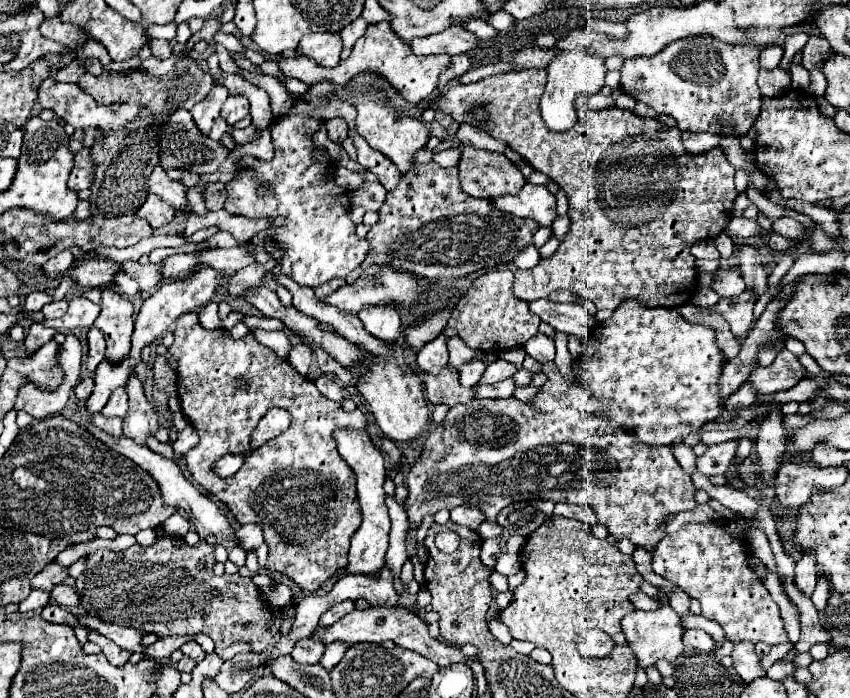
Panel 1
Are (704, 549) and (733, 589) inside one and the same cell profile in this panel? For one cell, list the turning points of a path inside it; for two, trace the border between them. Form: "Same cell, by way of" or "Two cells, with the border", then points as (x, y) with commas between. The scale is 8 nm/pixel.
Same cell, by way of (717, 575)

